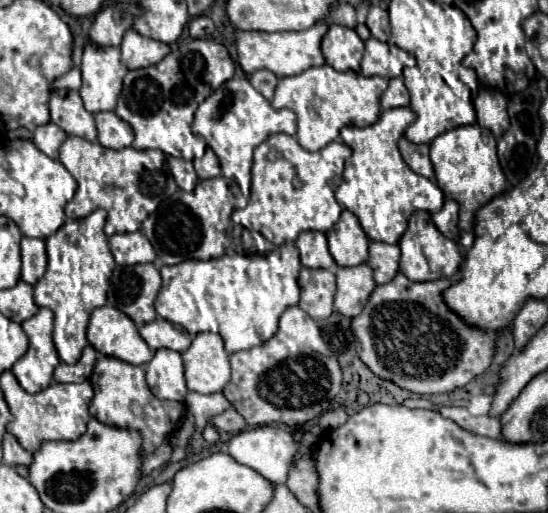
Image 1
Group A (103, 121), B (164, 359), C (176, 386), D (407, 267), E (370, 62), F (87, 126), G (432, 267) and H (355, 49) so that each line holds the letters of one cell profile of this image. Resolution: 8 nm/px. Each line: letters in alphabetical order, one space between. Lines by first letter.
A
B C
D G
E
F
H

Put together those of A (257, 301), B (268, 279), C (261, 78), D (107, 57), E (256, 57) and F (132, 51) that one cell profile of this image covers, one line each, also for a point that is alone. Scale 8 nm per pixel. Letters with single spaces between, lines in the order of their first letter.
A B
C
D
E
F

